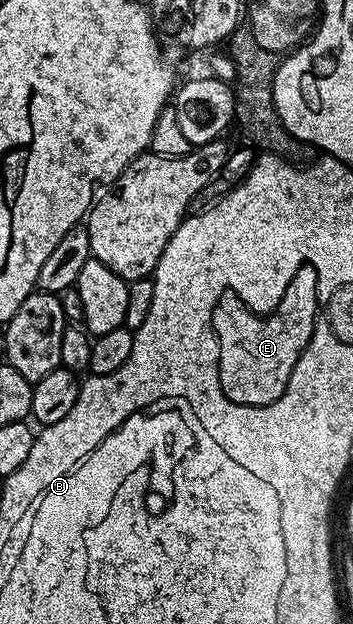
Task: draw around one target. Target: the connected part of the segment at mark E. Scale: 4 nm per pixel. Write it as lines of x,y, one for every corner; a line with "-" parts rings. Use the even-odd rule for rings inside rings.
309,264
300,267
280,305
268,315
255,314
233,291
221,294
212,310
212,327
220,349
219,377
224,395
248,407
275,402
286,391
287,381
310,343
319,310
318,274

